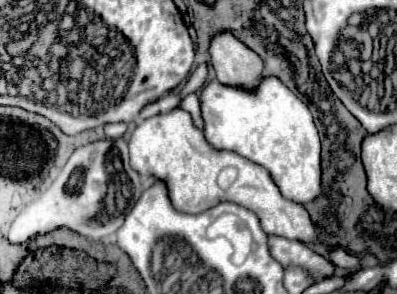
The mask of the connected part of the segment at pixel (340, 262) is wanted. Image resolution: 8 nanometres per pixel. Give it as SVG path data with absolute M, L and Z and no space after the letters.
M335 248L335 252L329 252L329 256L337 268L343 268L349 272L355 270L359 266L359 262L363 260L363 256L351 256L351 252L347 252L347 248Z

